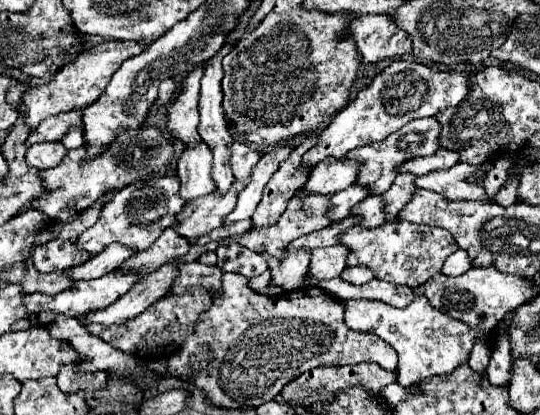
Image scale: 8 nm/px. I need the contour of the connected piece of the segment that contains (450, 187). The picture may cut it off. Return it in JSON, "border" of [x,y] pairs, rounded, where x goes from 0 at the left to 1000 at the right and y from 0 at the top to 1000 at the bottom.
{"border":[[[850,390],[839,405],[794,414],[787,424],[772,424],[769,448],[813,463],[817,472],[824,472],[831,482],[898,482],[894,439],[872,443],[861,434],[865,424],[872,424],[887,405],[891,400],[869,400],[861,390]]]}

